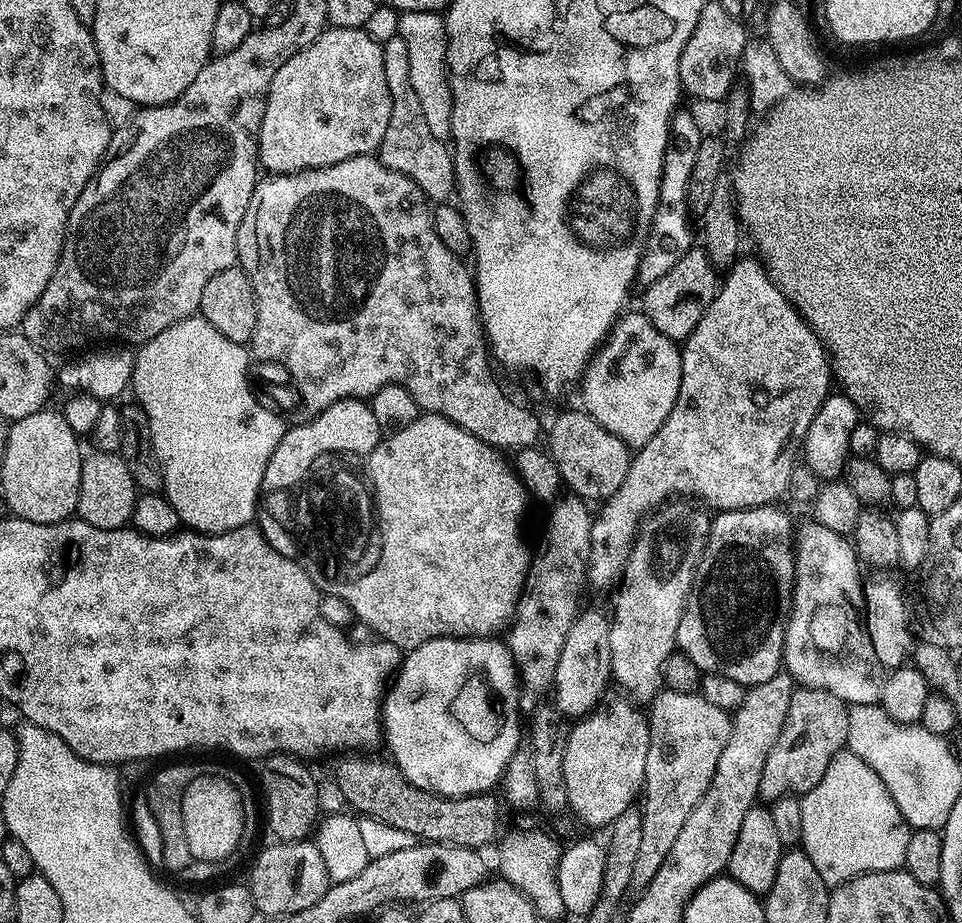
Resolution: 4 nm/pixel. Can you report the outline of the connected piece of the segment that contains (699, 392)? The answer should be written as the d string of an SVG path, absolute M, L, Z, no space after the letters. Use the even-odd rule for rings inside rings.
M737 259L736 263L727 269L728 277L719 281L716 289L714 302L702 314L702 322L694 326L694 330L689 334L687 340L683 341L680 348L682 358L682 386L678 390L678 398L674 402L674 410L666 414L666 422L658 429L658 434L650 438L633 455L632 465L626 474L626 482L618 488L610 499L603 501L599 505L600 513L597 511L592 517L592 529L590 530L590 554L588 555L588 579L594 585L604 584L607 580L615 581L623 576L624 567L628 561L628 555L632 549L632 539L636 537L636 530L640 526L640 521L644 519L646 513L662 504L674 492L690 492L702 496L714 509L722 512L730 510L742 510L743 508L757 508L763 504L776 504L779 496L792 484L792 471L798 464L798 453L804 443L806 430L810 430L810 422L814 422L814 414L822 406L822 402L830 395L830 389L834 384L834 373L830 363L828 350L824 343L820 341L820 335L806 323L799 310L787 300L782 294L782 290L776 283L768 277L768 270L759 259L744 260Z

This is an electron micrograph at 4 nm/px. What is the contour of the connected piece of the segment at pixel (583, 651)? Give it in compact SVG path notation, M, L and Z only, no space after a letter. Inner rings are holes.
M598 609L581 611L566 634L566 646L562 646L562 658L558 658L556 683L554 685L554 703L565 716L579 718L588 715L601 700L605 699L608 680L613 679L612 659L610 658L609 617Z

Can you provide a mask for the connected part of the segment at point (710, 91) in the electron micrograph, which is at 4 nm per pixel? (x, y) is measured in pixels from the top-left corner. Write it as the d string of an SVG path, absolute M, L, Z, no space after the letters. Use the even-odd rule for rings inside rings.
M709 2L694 26L690 42L682 50L680 59L680 86L696 100L723 101L728 91L734 87L741 71L743 48L749 40L749 33L744 33L745 25L736 20L718 2Z

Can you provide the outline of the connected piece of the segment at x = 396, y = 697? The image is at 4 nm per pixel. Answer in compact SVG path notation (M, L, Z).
M439 636L430 642L422 642L422 646L411 649L401 659L400 667L391 681L390 687L384 693L382 701L382 740L388 743L387 755L390 757L396 769L407 780L423 792L431 792L433 796L478 796L493 791L492 787L499 785L504 778L504 772L508 769L508 763L521 751L520 732L522 736L522 724L520 728L520 688L522 689L522 676L518 671L515 656L511 648L500 638L486 636Z

